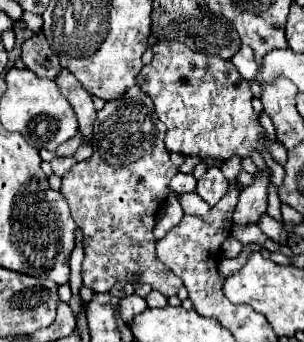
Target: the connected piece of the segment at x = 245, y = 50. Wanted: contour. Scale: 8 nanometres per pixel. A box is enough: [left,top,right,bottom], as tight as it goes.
[230,46,256,82]

